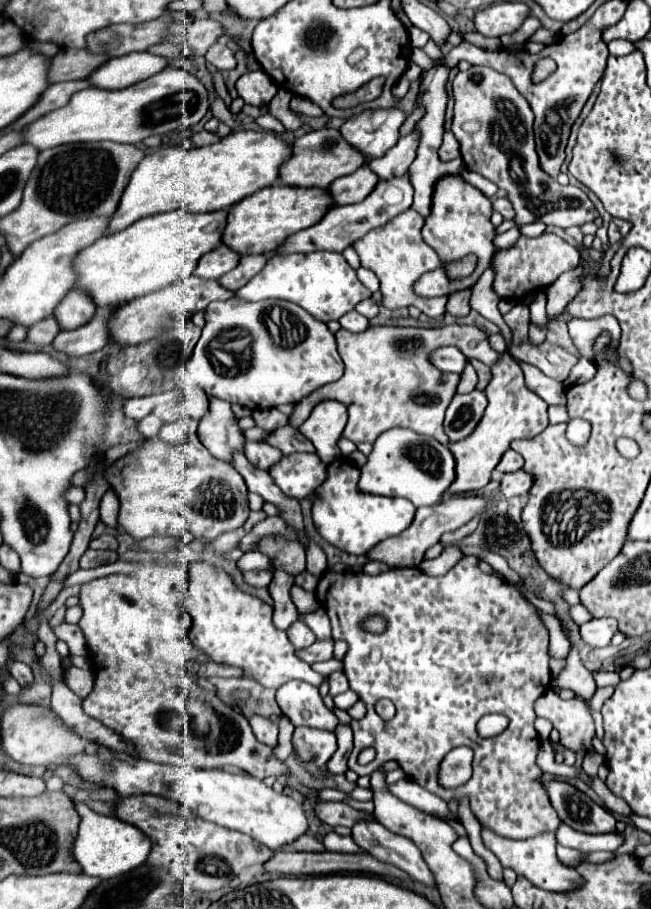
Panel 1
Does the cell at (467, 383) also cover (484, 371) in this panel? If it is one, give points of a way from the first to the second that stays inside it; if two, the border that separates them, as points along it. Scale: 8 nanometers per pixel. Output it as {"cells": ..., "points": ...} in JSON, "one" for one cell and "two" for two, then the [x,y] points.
{"cells":"two","points":[[472,361],[472,364],[475,367],[476,372],[478,373],[478,385],[476,386],[476,389]]}

